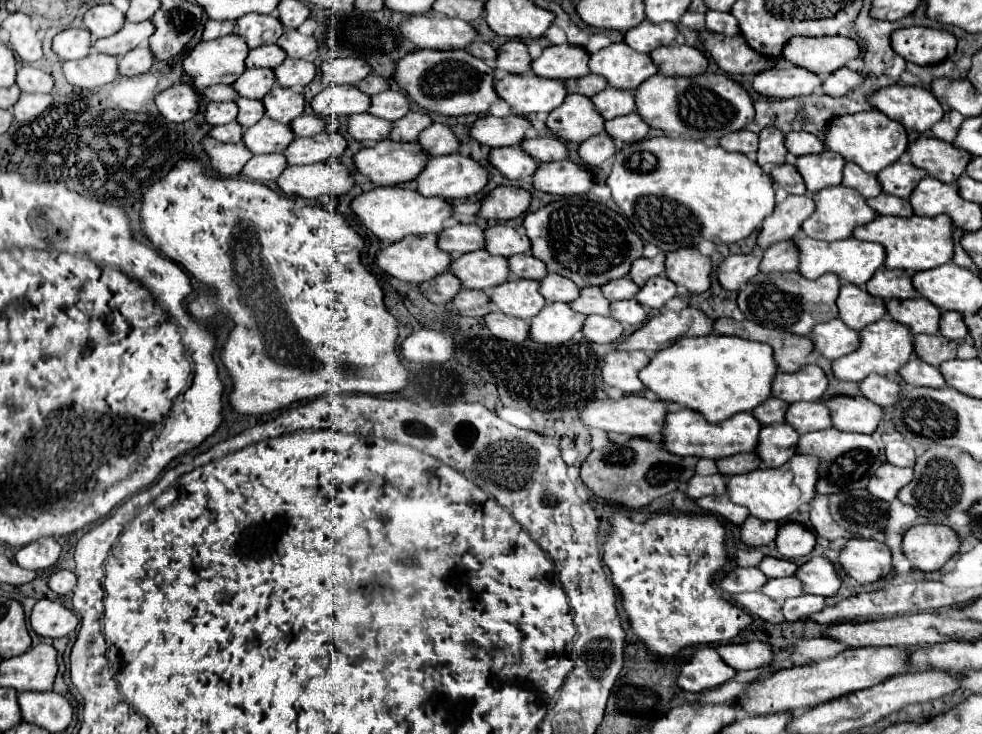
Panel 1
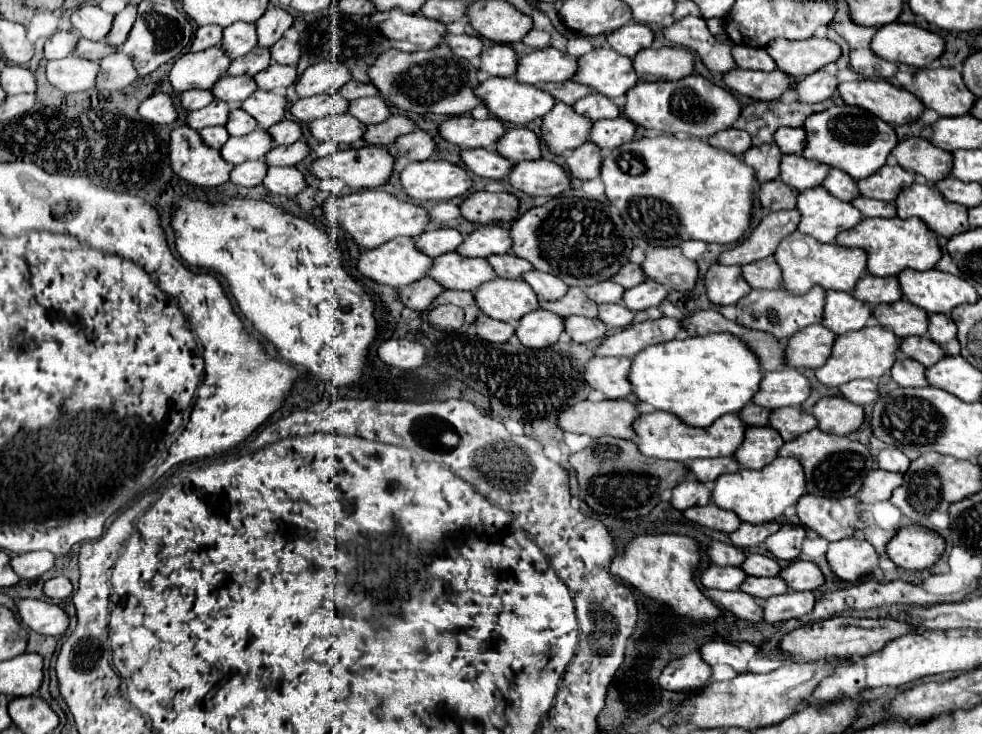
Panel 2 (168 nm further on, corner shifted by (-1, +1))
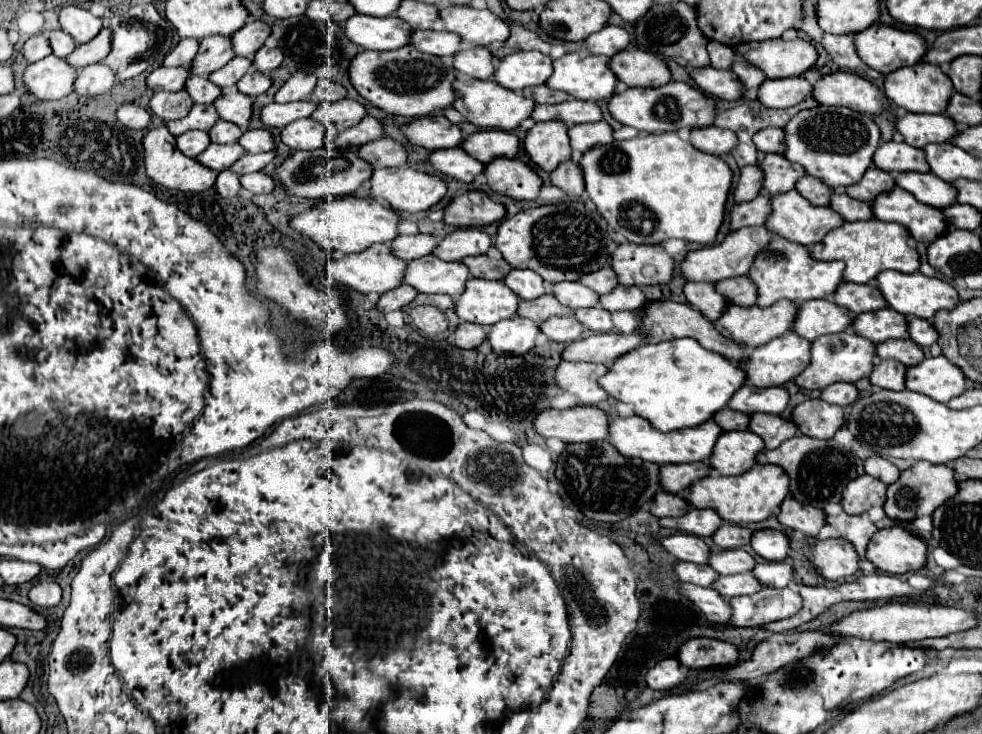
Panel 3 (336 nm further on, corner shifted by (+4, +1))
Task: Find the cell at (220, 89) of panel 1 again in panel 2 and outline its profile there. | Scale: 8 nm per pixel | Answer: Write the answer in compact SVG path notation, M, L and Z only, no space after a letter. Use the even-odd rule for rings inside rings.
M188 90L188 92L182 92L182 94L180 94L182 108L186 108L186 110L204 108L204 106L208 106L212 100L214 100L214 96L212 96L210 90Z

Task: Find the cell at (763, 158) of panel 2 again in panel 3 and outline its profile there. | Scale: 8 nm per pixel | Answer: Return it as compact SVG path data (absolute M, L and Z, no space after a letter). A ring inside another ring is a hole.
M745 166L745 168L741 168L741 176L739 176L739 182L737 182L735 192L733 192L735 204L753 200L759 194L761 186L763 186L763 174L759 172L757 166Z

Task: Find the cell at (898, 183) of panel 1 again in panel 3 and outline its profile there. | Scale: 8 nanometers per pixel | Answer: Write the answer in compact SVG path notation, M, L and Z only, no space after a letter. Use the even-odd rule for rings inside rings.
M875 166L867 168L863 178L845 188L845 194L863 202L873 202L879 192L889 192L895 186L895 180L889 172L883 172Z

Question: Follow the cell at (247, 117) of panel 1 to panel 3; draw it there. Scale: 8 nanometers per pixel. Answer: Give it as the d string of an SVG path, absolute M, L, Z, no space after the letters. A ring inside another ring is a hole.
M219 120L219 122L209 130L209 138L211 138L211 142L215 142L215 144L233 144L233 142L239 140L241 134L243 134L243 132L241 132L239 126L227 124L227 122L223 122L223 120Z

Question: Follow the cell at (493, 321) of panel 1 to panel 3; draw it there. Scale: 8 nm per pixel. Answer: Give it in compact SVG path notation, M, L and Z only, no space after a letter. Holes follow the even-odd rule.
M461 322L455 334L449 336L449 342L461 350L469 350L469 348L477 348L483 342L483 336L487 336L487 332L485 328L479 328L479 324Z

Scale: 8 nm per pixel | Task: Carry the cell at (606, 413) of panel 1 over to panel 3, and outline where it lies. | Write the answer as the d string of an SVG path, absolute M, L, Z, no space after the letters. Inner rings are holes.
M575 406L569 410L543 410L533 420L533 428L543 438L559 438L565 444L595 442L607 438L607 414L595 406Z

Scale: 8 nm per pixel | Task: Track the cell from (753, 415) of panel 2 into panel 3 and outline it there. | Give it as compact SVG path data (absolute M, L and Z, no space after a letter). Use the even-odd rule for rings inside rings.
M721 408L719 412L715 412L713 420L725 432L729 432L729 430L747 430L747 424L749 424L749 416L747 414L735 412L731 408Z

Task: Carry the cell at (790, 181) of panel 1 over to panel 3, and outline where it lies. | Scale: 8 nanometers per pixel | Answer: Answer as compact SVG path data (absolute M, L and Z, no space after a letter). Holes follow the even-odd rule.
M757 196L751 202L743 202L731 208L729 212L729 228L731 232L743 226L761 226L771 212L771 204L767 196Z

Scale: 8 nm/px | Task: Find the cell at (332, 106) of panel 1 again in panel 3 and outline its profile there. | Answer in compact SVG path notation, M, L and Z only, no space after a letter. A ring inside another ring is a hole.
M303 100L303 102L289 102L289 104L267 104L261 108L259 120L267 126L267 128L285 128L287 124L291 124L293 120L299 118L309 118L313 112L315 104Z

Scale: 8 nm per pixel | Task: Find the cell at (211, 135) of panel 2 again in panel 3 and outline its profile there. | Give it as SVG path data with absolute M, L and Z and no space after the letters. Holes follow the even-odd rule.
M191 130L191 132L185 132L177 138L177 146L179 150L189 156L189 158L195 158L199 152L203 152L207 146L209 146L209 140L207 140L207 132L199 132L199 130Z

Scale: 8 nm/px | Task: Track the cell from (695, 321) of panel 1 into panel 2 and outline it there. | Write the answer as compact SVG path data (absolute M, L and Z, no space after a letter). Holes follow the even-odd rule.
M662 316L658 320L646 320L624 328L608 336L602 346L596 350L598 356L636 356L652 344L662 344L674 338L684 336L682 318Z

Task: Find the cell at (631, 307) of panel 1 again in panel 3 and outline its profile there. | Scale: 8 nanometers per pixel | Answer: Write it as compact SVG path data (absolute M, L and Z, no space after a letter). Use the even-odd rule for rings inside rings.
M581 308L575 310L575 318L589 330L593 332L611 332L613 330L613 322L611 322L611 314L603 308Z

